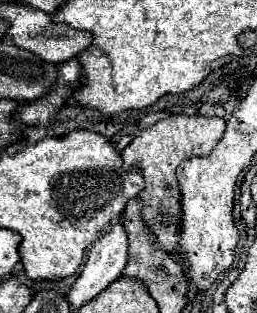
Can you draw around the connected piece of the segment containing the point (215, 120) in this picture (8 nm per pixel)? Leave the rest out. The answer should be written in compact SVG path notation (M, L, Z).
M168 116L154 126L144 128L122 152L124 170L130 166L138 166L144 176L144 190L138 194L138 198L144 202L144 222L150 226L150 230L158 238L158 246L168 252L176 254L176 230L180 220L180 188L176 180L176 168L180 162L192 156L206 156L214 150L218 140L222 138L226 130L226 120L218 116Z

